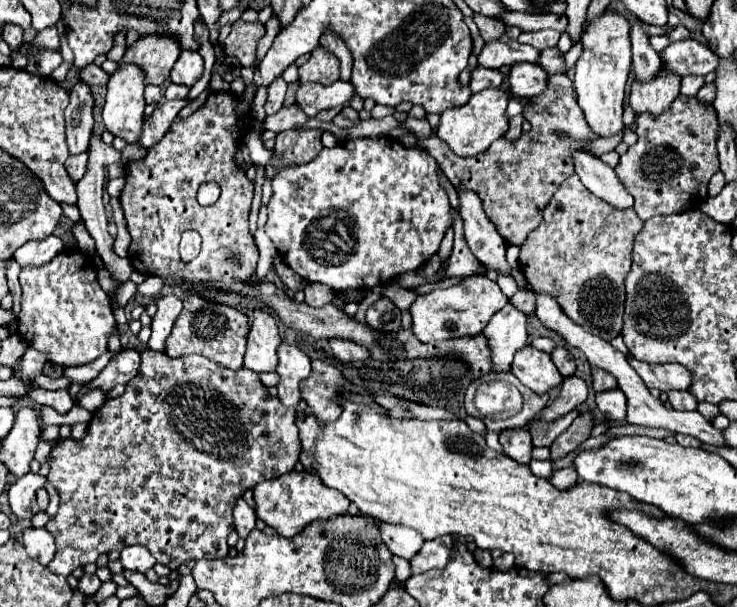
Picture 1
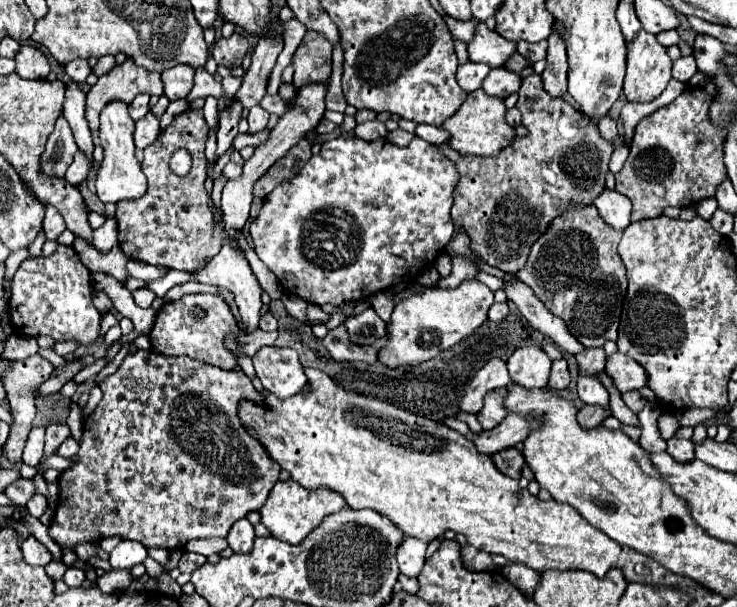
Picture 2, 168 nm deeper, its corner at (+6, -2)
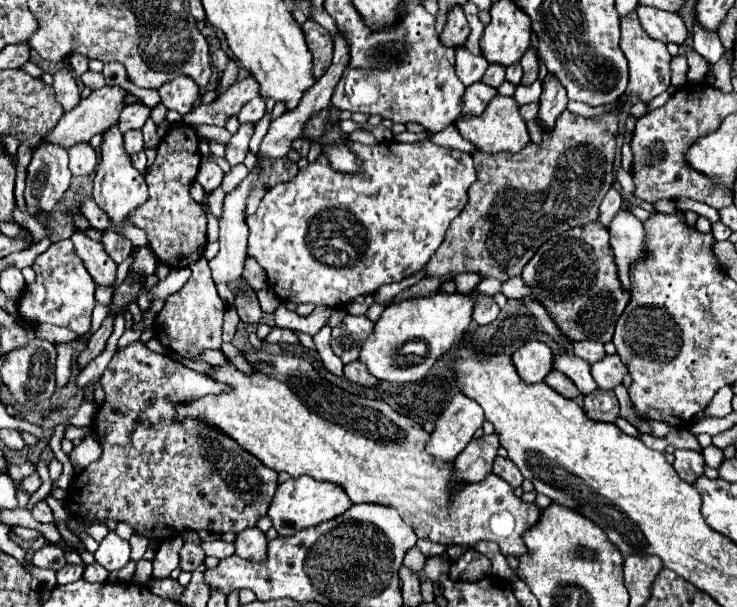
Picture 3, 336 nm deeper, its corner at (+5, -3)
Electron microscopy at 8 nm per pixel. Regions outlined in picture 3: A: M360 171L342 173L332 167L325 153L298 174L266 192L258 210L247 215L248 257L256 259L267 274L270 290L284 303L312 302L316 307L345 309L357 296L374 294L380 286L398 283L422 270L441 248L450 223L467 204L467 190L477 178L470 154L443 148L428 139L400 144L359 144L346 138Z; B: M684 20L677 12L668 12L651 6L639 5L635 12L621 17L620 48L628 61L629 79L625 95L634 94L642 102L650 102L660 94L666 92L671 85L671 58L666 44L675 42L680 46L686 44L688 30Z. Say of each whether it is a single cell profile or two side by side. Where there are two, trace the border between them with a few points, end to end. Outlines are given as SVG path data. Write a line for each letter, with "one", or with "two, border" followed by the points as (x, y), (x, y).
A: one
B: two, border (635, 11), (645, 33), (666, 43)

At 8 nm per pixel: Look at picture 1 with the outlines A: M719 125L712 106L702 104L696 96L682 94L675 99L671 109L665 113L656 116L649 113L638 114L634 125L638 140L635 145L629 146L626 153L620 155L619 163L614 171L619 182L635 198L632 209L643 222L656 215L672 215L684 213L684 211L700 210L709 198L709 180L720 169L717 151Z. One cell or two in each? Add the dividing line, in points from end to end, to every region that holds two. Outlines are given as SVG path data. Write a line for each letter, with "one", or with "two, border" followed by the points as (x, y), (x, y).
A: one

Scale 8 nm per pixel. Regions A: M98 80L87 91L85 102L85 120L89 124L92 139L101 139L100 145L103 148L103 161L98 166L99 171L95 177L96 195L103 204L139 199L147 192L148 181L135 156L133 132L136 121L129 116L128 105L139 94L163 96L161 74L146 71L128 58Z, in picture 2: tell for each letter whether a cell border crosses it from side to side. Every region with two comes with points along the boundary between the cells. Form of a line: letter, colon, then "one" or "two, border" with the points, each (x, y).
A: two, border (127, 106), (120, 100), (111, 101), (100, 111), (98, 136)

